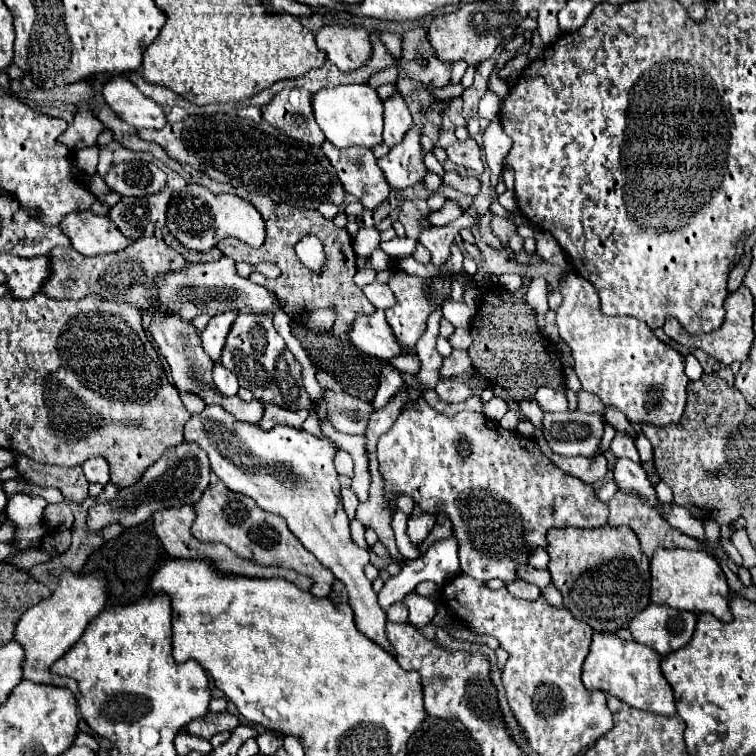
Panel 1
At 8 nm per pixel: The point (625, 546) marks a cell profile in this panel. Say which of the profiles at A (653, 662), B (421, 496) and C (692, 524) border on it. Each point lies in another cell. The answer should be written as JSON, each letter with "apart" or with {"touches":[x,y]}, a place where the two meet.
{"A":{"touches":[603,632]},"B":{"touches":[568,526]},"C":"apart"}

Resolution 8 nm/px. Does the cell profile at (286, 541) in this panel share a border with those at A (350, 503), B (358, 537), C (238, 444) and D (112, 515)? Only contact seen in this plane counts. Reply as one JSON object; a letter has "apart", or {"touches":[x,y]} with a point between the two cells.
{"A":"apart","B":"apart","C":{"touches":[285,522]},"D":{"touches":[203,491]}}

